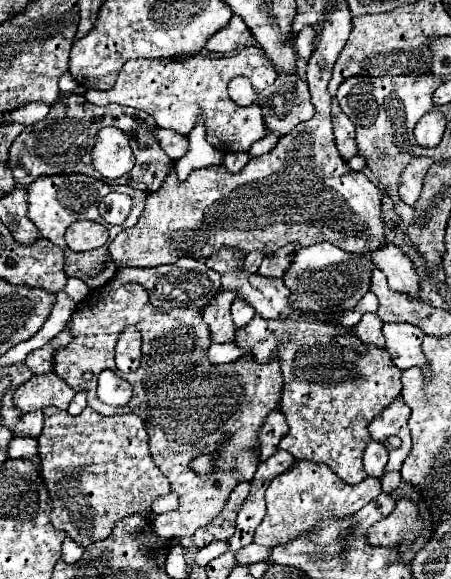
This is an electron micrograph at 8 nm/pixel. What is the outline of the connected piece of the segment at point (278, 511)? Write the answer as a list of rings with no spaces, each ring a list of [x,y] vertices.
[[[294,461],[292,469],[280,477],[274,477],[266,489],[266,517],[254,533],[254,543],[286,543],[296,535],[314,529],[318,519],[350,515],[376,499],[380,493],[380,481],[376,481],[376,477],[366,477],[362,483],[350,487],[348,483],[340,481],[332,469],[326,469],[326,465],[314,465],[314,461]]]

